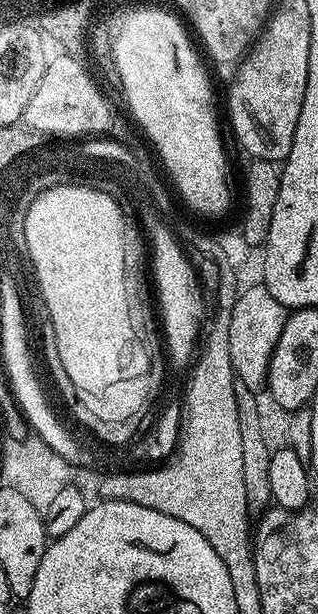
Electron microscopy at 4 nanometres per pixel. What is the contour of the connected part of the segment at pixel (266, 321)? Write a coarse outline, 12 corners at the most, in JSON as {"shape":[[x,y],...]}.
{"shape":[[245,287],[229,324],[234,376],[258,392],[289,311]]}

